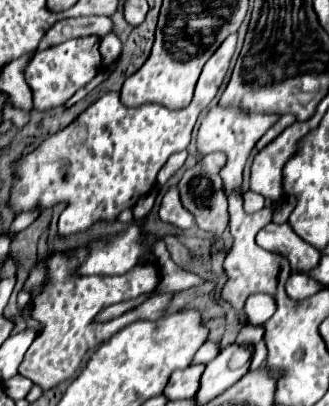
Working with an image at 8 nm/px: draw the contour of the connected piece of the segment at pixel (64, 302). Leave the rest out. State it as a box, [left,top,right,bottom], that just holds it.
[19,248,173,390]

